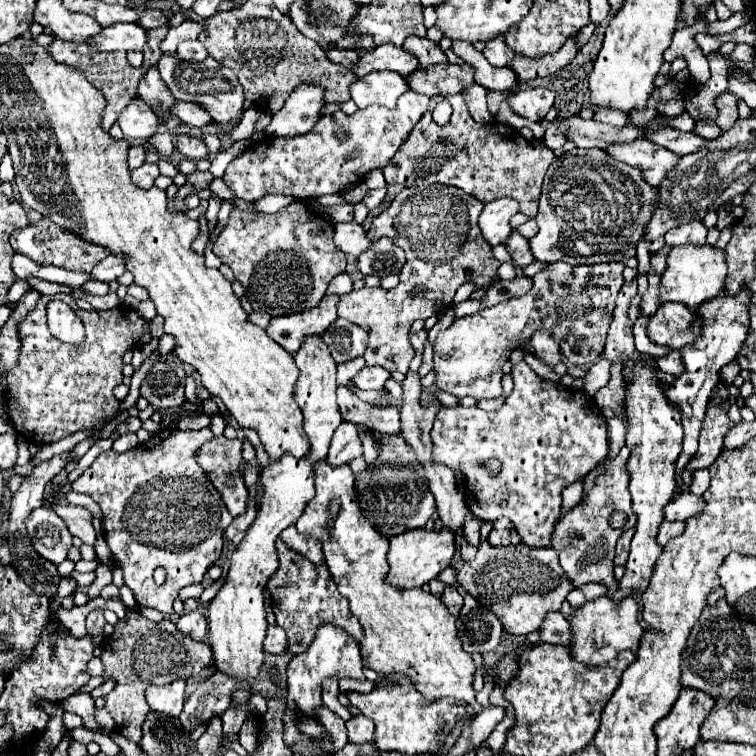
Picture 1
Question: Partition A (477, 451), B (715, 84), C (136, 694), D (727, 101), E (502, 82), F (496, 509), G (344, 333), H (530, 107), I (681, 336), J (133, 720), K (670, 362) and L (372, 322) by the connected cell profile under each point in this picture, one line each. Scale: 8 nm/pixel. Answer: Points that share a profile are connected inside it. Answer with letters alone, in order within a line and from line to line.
A F
B
C J
D
E
G
H
I
K
L

